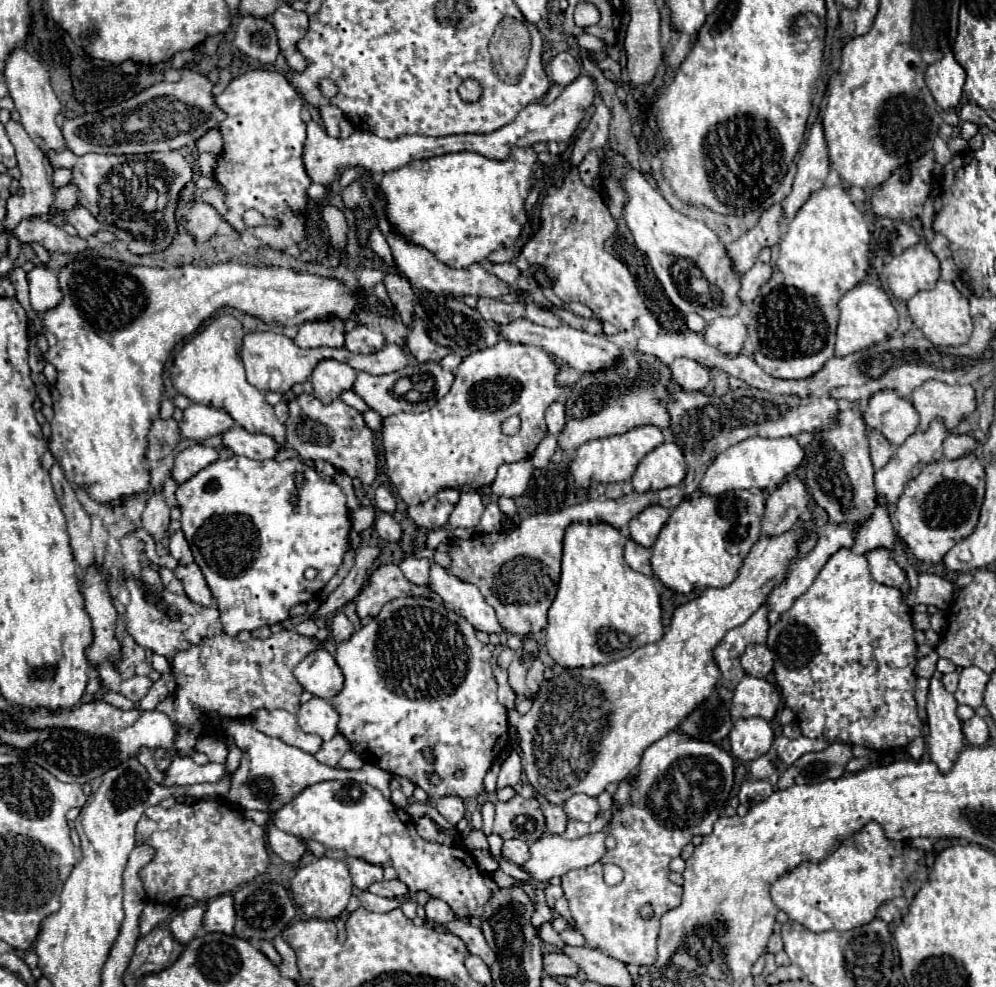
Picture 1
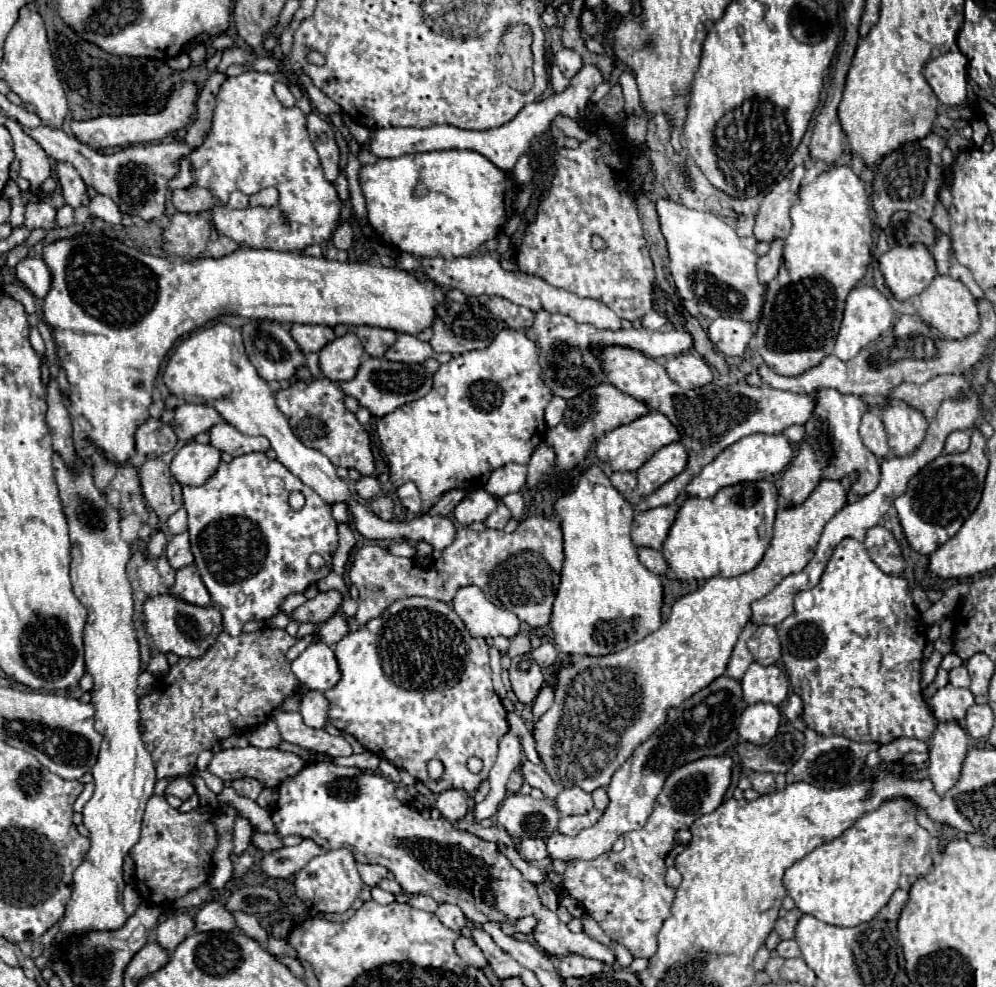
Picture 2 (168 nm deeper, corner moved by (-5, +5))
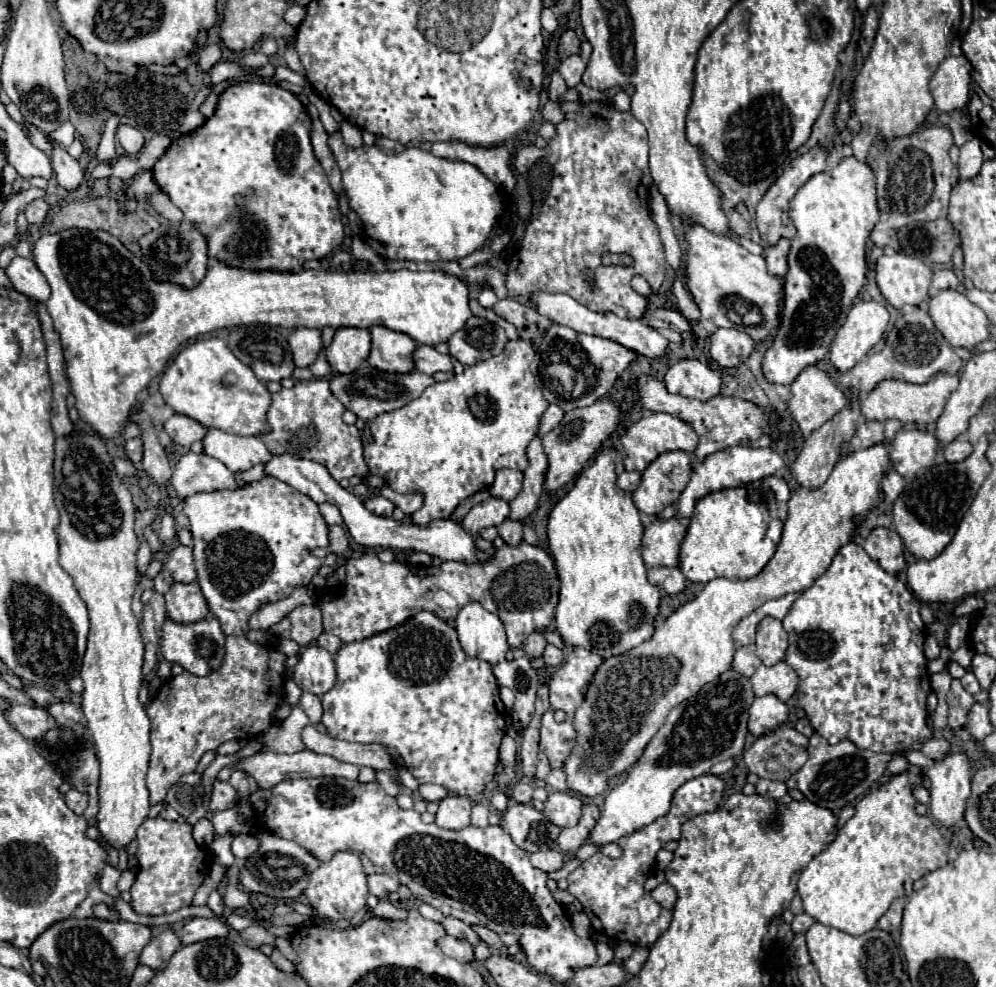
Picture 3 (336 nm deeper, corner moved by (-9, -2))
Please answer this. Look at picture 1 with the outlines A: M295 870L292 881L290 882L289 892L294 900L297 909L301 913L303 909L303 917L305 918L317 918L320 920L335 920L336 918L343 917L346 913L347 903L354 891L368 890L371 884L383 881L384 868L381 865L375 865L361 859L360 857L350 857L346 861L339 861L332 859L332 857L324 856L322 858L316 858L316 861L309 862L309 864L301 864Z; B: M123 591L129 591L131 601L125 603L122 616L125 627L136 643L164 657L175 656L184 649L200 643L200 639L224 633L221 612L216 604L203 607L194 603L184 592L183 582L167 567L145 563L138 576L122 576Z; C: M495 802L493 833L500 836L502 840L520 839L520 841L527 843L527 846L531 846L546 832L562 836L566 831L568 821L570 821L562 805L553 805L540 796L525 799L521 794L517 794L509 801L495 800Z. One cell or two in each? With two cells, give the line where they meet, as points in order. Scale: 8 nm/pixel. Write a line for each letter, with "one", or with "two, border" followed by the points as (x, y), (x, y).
A: two, border (345, 861), (350, 876), (355, 890)
B: two, border (157, 567), (158, 575), (164, 586), (173, 592), (183, 592)
C: two, border (536, 796), (544, 816), (546, 831)

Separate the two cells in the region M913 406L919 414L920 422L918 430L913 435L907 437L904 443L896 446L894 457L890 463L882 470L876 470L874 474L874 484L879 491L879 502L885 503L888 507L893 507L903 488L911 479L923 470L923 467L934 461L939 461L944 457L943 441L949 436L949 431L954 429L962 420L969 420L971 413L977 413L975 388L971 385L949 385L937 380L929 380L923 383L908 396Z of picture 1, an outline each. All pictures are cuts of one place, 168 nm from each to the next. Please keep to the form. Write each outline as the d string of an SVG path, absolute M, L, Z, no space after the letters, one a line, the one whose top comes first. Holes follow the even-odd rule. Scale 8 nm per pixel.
M929 380L923 383L923 386L918 387L908 396L913 406L919 414L920 422L918 431L927 431L931 422L935 422L939 419L943 422L947 430L954 429L961 423L962 420L969 420L971 413L977 413L975 388L971 385L949 385L937 380Z
M937 419L931 422L927 431L915 431L913 435L907 437L904 443L896 446L894 457L890 459L890 463L883 467L882 470L876 470L874 474L874 484L879 491L879 502L885 503L888 507L893 507L900 495L903 493L903 488L911 479L915 479L916 475L923 470L923 467L934 461L939 461L944 457L943 441L949 436L949 431L944 426L943 422Z

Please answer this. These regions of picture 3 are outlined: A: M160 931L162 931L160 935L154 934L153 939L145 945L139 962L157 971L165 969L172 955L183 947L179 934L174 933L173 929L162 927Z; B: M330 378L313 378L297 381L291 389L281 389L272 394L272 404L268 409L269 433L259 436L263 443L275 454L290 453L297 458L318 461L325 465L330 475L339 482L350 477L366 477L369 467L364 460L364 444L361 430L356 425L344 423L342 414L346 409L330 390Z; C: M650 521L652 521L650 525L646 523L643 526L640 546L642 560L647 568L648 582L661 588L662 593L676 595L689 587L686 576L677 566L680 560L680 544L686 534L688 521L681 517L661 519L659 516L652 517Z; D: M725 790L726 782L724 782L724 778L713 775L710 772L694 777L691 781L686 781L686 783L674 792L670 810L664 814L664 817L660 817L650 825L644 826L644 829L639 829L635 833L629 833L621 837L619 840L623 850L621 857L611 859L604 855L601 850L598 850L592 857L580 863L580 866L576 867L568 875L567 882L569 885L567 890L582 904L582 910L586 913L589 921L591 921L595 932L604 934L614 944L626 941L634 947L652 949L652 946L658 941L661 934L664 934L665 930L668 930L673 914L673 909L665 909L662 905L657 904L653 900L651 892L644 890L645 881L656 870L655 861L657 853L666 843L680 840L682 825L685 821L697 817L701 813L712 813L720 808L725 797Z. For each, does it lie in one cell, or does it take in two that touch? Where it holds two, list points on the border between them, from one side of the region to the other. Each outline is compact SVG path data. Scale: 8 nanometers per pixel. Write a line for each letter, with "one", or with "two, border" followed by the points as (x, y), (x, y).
A: one
B: one
C: two, border (676, 566), (661, 565), (647, 568)
D: one

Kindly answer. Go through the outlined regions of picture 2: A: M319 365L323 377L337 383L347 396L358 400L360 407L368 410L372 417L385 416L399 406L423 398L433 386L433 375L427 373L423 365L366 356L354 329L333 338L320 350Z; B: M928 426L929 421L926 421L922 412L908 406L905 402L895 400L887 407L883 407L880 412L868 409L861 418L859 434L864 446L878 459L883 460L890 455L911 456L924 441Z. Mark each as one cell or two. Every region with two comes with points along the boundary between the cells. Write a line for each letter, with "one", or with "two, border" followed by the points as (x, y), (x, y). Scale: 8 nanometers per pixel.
A: two, border (365, 355), (359, 363), (355, 374), (350, 379), (341, 381), (338, 384)
B: two, border (880, 412), (885, 433), (890, 454)

